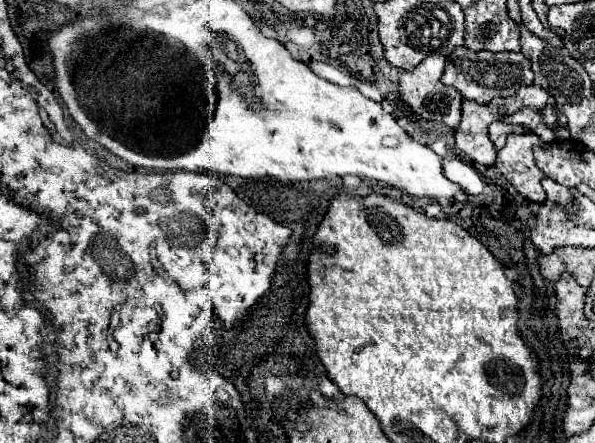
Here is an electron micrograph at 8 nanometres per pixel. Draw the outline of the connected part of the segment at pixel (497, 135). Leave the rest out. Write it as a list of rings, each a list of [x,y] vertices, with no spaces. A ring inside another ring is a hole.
[[[495,122],[495,124],[489,124],[489,138],[491,142],[495,144],[497,150],[501,150],[505,146],[505,140],[509,134],[513,132],[523,132],[523,126],[513,126],[513,124],[505,124],[505,122]]]

